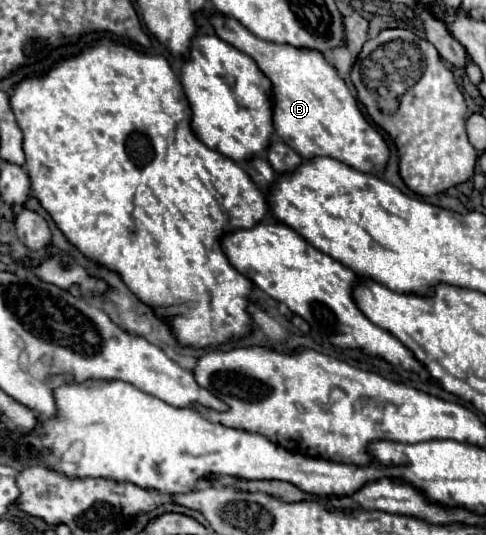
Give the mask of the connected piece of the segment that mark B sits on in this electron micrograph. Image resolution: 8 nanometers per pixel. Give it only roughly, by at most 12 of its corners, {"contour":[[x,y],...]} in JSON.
{"contour":[[214,16],[270,78],[274,128],[306,160],[384,174],[390,148],[322,52]]}

